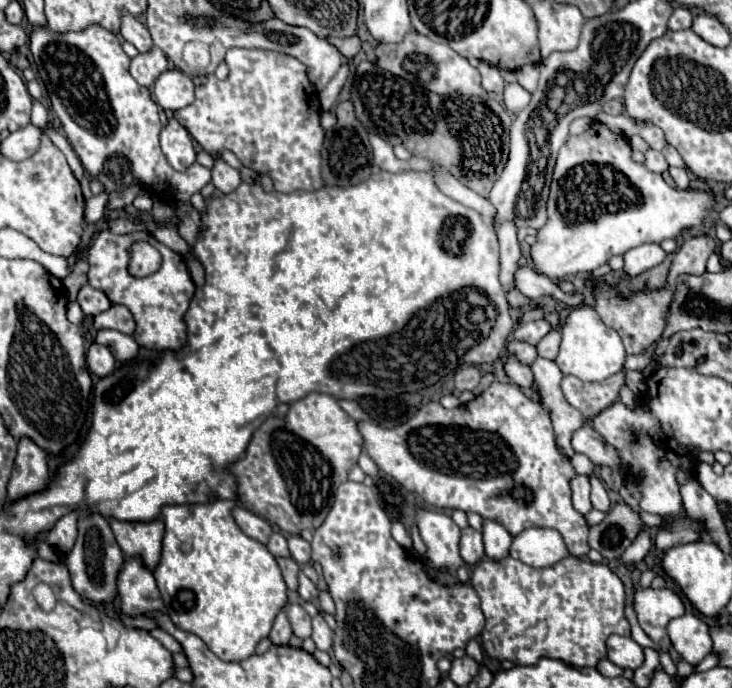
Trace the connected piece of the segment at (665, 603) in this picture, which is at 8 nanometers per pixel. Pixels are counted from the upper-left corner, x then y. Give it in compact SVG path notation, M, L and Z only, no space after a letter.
M638 588L632 598L634 612L638 616L640 628L662 648L668 650L670 638L666 634L666 624L672 618L684 614L684 604L678 594L672 590L654 590L654 588Z

